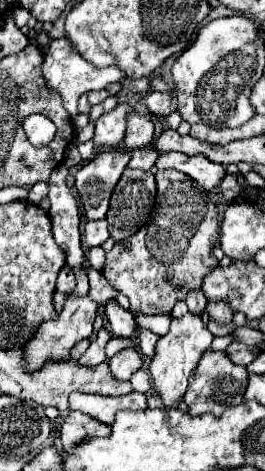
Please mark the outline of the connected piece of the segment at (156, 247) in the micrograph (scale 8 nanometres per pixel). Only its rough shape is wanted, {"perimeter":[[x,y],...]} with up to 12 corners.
{"perimeter":[[158,170],[150,220],[106,252],[132,314],[170,314],[204,276],[214,200]]}

